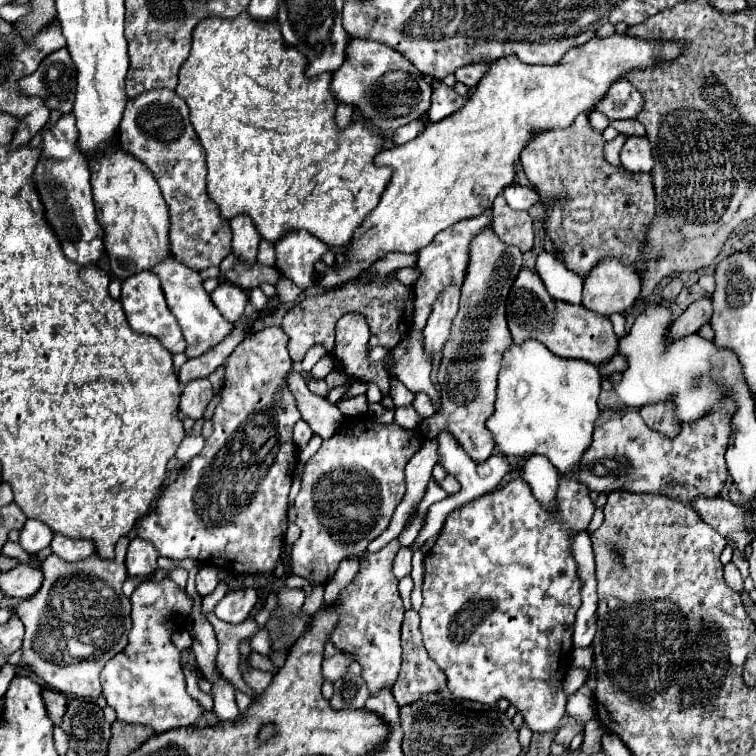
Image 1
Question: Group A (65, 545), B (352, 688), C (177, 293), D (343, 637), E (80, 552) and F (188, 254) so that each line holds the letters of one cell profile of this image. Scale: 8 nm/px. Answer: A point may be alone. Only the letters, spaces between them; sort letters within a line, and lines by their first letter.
A E
B
C
D
F

